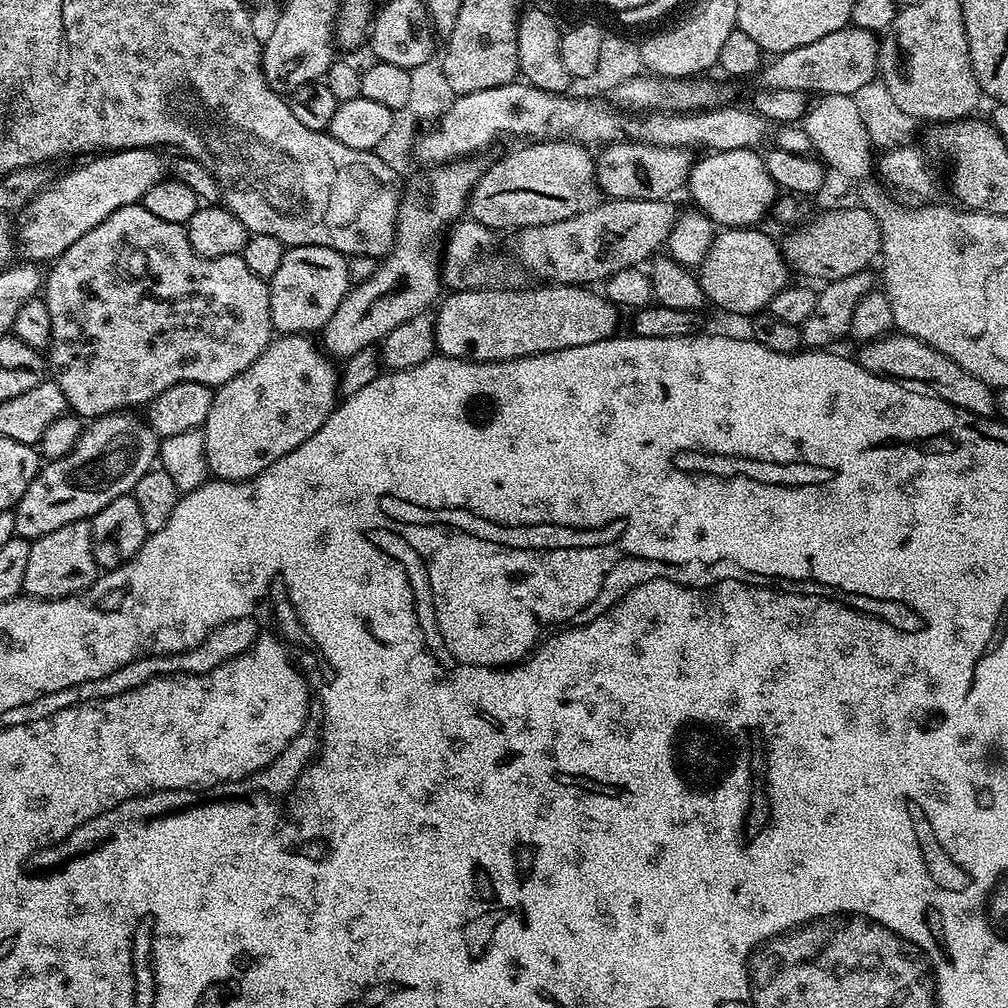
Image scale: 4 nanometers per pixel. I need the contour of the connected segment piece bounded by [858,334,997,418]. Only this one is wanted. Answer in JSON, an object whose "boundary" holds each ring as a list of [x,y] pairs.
{"boundary":[[[889,334],[876,340],[869,340],[859,345],[858,363],[875,376],[885,376],[906,390],[914,390],[914,394],[926,394],[934,398],[942,398],[962,410],[975,416],[995,417],[996,397],[993,389],[986,382],[974,378],[958,362],[946,358],[934,346],[922,342],[917,336]]]}

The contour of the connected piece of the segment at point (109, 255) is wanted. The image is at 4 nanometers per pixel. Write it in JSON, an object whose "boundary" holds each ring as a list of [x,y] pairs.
{"boundary":[[[143,203],[114,210],[110,218],[98,222],[94,230],[86,230],[86,234],[82,234],[82,238],[78,238],[78,242],[74,242],[70,250],[57,256],[51,268],[51,271],[47,271],[42,285],[42,298],[50,310],[52,331],[46,364],[50,369],[51,379],[55,380],[62,390],[69,409],[88,422],[95,420],[97,416],[108,416],[112,412],[139,409],[139,404],[140,407],[147,406],[155,396],[162,394],[162,390],[170,390],[170,386],[178,386],[178,382],[202,382],[207,388],[215,390],[220,385],[230,382],[230,378],[238,378],[238,374],[250,367],[274,339],[268,284],[248,269],[243,255],[202,258],[194,254],[194,246],[190,246],[185,225],[166,222],[163,218],[150,214],[150,210],[146,210]]]}

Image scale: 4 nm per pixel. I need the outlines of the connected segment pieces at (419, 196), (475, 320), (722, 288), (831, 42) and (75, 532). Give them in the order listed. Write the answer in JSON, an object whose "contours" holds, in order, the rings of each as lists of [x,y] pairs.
{"contours":[[[[463,158],[434,164],[420,170],[424,172],[414,173],[408,184],[406,180],[396,215],[396,241],[392,249],[377,263],[370,278],[349,287],[338,310],[330,314],[323,326],[322,347],[329,357],[343,362],[358,354],[358,350],[379,345],[394,326],[402,326],[406,318],[429,311],[437,303],[442,289],[442,252],[439,247],[432,248],[432,243],[439,241],[442,234],[465,215],[472,187],[480,181],[482,164],[476,160]]],[[[553,283],[536,286],[540,288],[508,287],[449,291],[449,296],[445,295],[439,301],[434,312],[435,351],[442,356],[480,360],[485,364],[574,346],[590,346],[617,335],[621,309],[591,287]]],[[[759,227],[725,228],[717,231],[714,242],[710,246],[710,254],[700,263],[698,279],[704,291],[705,301],[709,305],[717,304],[724,312],[733,312],[736,316],[751,317],[767,309],[770,298],[778,290],[782,290],[790,283],[790,267],[784,260],[784,254],[779,243],[772,241]]],[[[847,27],[818,38],[818,42],[809,42],[794,50],[779,53],[774,62],[760,68],[758,79],[767,90],[798,90],[805,94],[846,94],[855,97],[873,79],[878,76],[880,66],[880,40],[877,33],[861,28]]],[[[89,521],[70,522],[70,526],[58,526],[58,530],[42,534],[31,541],[30,554],[31,558],[26,561],[24,592],[38,600],[76,596],[96,581],[98,569],[92,549],[92,525]]]]}

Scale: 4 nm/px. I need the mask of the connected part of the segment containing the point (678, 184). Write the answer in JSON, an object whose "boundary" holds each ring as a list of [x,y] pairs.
{"boundary":[[[617,140],[595,153],[596,184],[605,197],[613,200],[668,200],[685,187],[694,163],[691,154],[687,147]]]}

